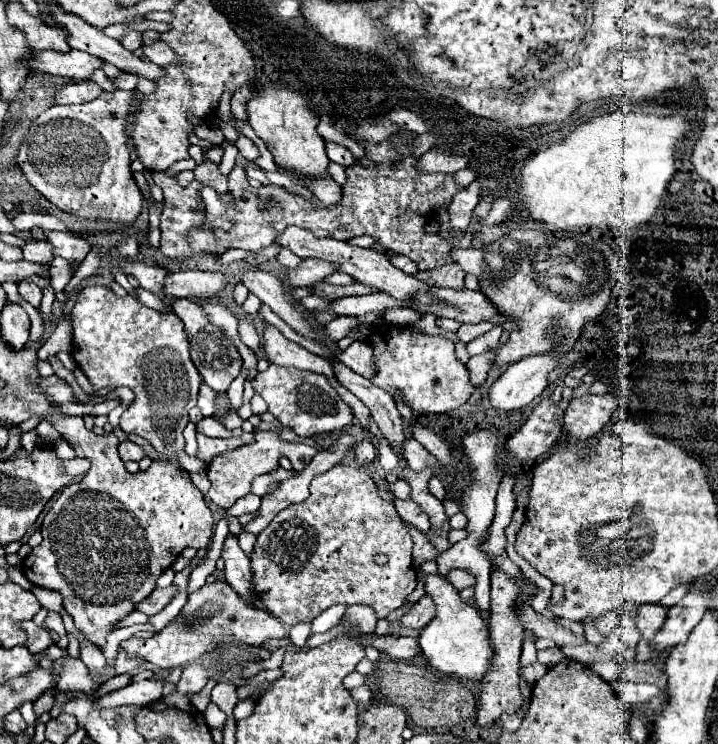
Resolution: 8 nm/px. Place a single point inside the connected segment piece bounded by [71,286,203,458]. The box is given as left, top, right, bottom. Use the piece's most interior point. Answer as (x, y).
(118, 342)

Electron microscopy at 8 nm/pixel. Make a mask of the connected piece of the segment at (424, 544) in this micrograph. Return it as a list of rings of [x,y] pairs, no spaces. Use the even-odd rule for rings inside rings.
[[[406,522],[405,526],[413,540],[412,562],[413,566],[420,567],[423,561],[436,560],[441,552],[435,550],[431,543],[425,538],[422,532],[419,532],[414,526]]]

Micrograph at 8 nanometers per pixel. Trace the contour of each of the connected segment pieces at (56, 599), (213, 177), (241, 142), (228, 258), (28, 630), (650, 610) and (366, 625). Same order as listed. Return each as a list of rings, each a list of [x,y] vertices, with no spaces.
[[[33,586],[31,592],[35,594],[35,598],[39,600],[39,604],[45,608],[45,610],[53,610],[53,612],[59,612],[63,608],[62,596],[59,596],[59,592],[53,592],[53,590],[45,590],[45,588],[37,588]]]
[[[203,160],[203,164],[199,164],[195,170],[195,180],[201,182],[203,186],[213,186],[215,190],[221,190],[223,194],[227,192],[227,176],[223,176],[219,170],[217,170],[217,164],[209,162],[209,160]]]
[[[239,136],[239,138],[235,140],[235,146],[237,146],[237,150],[241,152],[241,156],[243,156],[243,158],[247,158],[247,160],[251,160],[251,162],[259,156],[257,146],[255,146],[249,138],[245,138],[245,136]]]
[[[231,249],[225,254],[219,256],[219,264],[227,265],[237,262],[238,260],[244,260],[249,256],[250,252],[241,249]]]
[[[25,622],[25,624],[21,624],[21,630],[27,634],[25,646],[33,654],[51,646],[51,636],[49,636],[49,632],[43,626],[35,626],[35,622]]]
[[[659,604],[639,606],[639,608],[637,608],[635,626],[637,626],[637,630],[641,632],[641,638],[651,640],[651,638],[659,632],[661,624],[665,622],[665,616],[667,616],[667,608],[659,606]]]
[[[361,604],[349,606],[345,616],[347,616],[347,620],[350,620],[353,628],[363,634],[374,632],[378,621],[375,614],[373,614],[373,610]]]

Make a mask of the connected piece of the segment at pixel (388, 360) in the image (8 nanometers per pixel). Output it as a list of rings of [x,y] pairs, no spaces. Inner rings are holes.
[[[383,322],[381,326],[373,326],[367,342],[373,346],[375,364],[375,376],[371,382],[385,392],[391,392],[391,396],[395,390],[401,392],[403,402],[413,410],[415,416],[455,410],[473,394],[465,364],[457,360],[453,342],[443,336],[429,336],[415,332],[409,326],[393,326]]]

